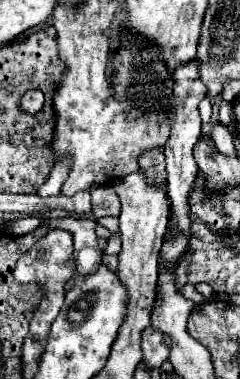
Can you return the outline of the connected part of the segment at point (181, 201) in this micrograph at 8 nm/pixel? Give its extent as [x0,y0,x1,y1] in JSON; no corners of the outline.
[160,60,206,266]

